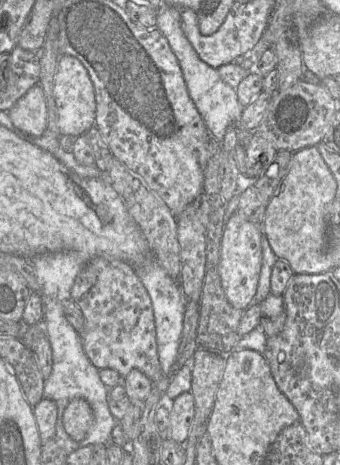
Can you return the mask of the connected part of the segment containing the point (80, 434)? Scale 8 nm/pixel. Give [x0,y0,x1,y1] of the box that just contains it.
[63,398,94,441]

